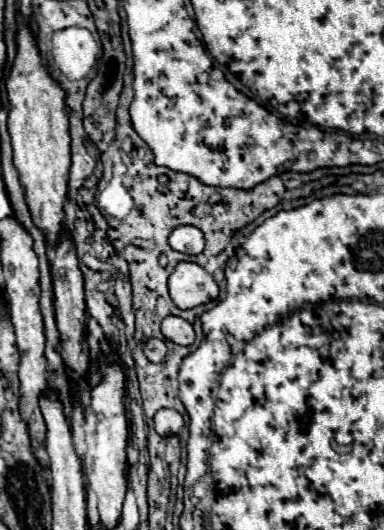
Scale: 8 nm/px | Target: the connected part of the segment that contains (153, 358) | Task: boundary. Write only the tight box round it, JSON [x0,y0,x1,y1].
[145,339,167,363]

